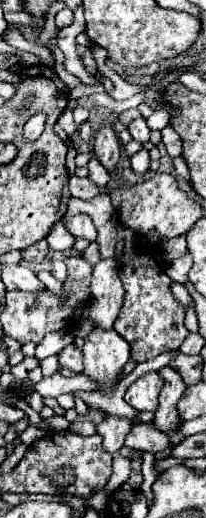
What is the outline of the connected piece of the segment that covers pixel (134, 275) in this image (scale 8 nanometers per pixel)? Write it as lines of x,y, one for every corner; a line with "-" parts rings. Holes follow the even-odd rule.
139,248
137,254
139,256
135,256
133,260
119,264
119,278
125,288
125,298
123,298
123,306
119,310
119,316
113,324
113,328
129,342
131,360
139,364
139,362
147,362
163,352
179,350
179,346
187,338
189,330
183,326
185,308
175,300
173,292
171,292
173,280
165,274
161,262
157,258
153,258
151,254
145,256
145,260
143,260
143,256
141,256
143,248
-
153,264
161,268
159,274
155,274
155,276
145,272

